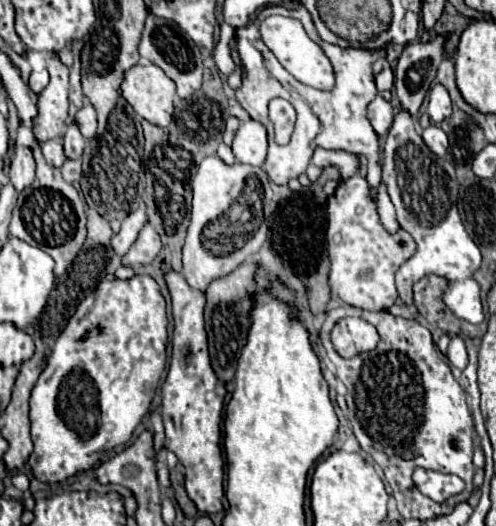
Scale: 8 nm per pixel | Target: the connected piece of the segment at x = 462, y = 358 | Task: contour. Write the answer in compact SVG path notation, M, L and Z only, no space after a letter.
M461 336L453 338L447 350L447 358L451 362L451 366L463 370L467 366L467 348L465 348L465 340Z

